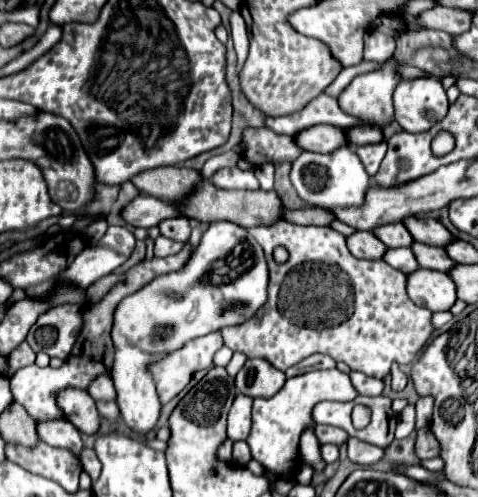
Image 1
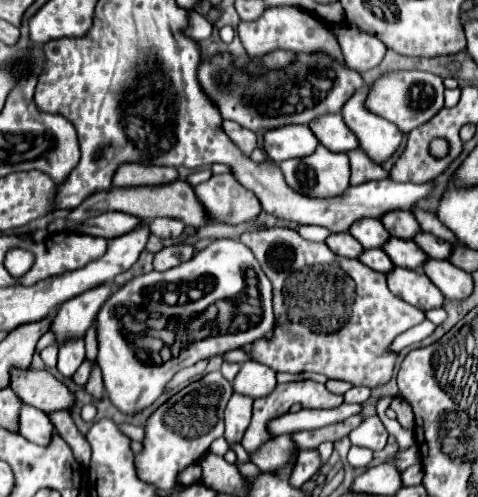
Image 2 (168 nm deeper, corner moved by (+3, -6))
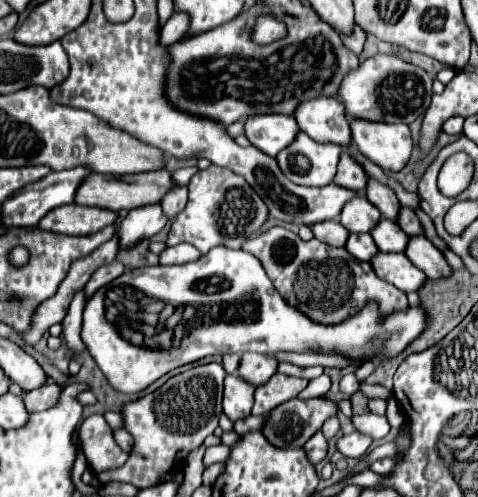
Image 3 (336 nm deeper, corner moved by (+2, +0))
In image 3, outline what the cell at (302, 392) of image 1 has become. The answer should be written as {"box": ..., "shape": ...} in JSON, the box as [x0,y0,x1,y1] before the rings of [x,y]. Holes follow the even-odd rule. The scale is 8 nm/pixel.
{"box":[253,374,309,414],"shape":[[[275,374],[267,384],[257,386],[255,390],[255,406],[253,414],[269,414],[275,406],[295,398],[305,386],[309,384],[307,378],[295,378],[295,376],[285,376],[285,374]]]}

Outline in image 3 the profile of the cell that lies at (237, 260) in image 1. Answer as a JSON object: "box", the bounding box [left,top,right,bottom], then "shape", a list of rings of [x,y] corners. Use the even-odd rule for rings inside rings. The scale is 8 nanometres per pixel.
{"box":[81,244,425,394],"shape":[[[223,244],[211,248],[207,254],[203,254],[199,260],[189,262],[189,264],[181,264],[181,266],[143,266],[143,268],[135,268],[129,270],[125,274],[121,274],[115,282],[107,284],[105,288],[99,288],[85,304],[83,310],[83,332],[81,338],[87,344],[89,354],[95,358],[97,366],[101,368],[101,372],[105,374],[105,378],[109,380],[109,384],[123,394],[137,394],[143,392],[147,386],[151,386],[155,380],[159,380],[163,374],[185,366],[189,362],[201,360],[205,356],[213,356],[213,354],[233,354],[233,352],[259,352],[259,354],[275,354],[279,350],[291,350],[291,352],[315,352],[315,350],[323,350],[323,352],[333,352],[339,350],[351,358],[371,358],[371,360],[381,360],[385,356],[395,356],[397,352],[401,352],[411,340],[417,338],[417,334],[421,334],[421,328],[425,328],[425,320],[423,320],[423,312],[421,306],[411,306],[407,312],[395,312],[393,316],[387,318],[379,318],[377,312],[377,304],[369,302],[357,316],[351,316],[349,320],[337,324],[337,326],[319,326],[313,324],[307,316],[303,316],[301,312],[293,310],[291,306],[285,304],[285,300],[279,296],[279,292],[273,288],[271,280],[267,278],[261,262],[245,250],[235,250],[235,248],[227,248]],[[137,294],[149,296],[153,300],[161,300],[173,306],[197,306],[197,304],[205,304],[205,306],[213,306],[213,304],[231,304],[231,302],[249,302],[253,300],[257,304],[257,312],[251,314],[249,320],[233,320],[233,322],[225,322],[225,318],[219,318],[217,322],[211,324],[203,324],[199,328],[193,328],[189,332],[189,336],[185,336],[179,346],[163,352],[163,350],[151,350],[145,346],[137,346],[131,340],[133,334],[133,320],[129,320],[127,310],[123,306],[125,298],[133,298]]]}

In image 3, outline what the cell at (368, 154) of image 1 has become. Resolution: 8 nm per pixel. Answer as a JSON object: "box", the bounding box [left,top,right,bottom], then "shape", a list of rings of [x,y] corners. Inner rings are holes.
{"box":[333,150,369,192],"shape":[[[345,150],[341,154],[339,170],[337,170],[337,176],[335,176],[333,182],[343,186],[343,188],[353,188],[355,192],[363,192],[365,184],[369,182],[369,176],[367,176],[365,168]]]}

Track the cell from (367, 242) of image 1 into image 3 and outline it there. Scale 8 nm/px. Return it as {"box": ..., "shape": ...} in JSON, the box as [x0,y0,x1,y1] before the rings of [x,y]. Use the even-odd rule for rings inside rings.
{"box":[311,220,349,248],"shape":[[[329,220],[329,222],[321,222],[321,224],[315,224],[311,226],[313,228],[313,234],[317,240],[329,244],[329,246],[337,246],[337,248],[343,248],[347,244],[347,238],[349,238],[349,230],[341,226],[339,220]]]}

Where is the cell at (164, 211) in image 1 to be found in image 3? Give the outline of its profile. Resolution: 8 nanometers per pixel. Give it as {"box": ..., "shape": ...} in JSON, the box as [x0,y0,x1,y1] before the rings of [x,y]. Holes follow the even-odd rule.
{"box":[37,204,119,234],"shape":[[[67,204],[67,206],[51,210],[47,216],[41,218],[37,226],[41,230],[51,230],[61,234],[93,234],[103,230],[105,226],[115,224],[117,218],[119,214],[111,210]]]}

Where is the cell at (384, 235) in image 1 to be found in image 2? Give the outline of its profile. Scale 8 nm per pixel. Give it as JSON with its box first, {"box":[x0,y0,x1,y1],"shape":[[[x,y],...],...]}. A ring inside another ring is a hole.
{"box":[348,218,388,248],"shape":[[[362,218],[362,222],[354,222],[348,230],[364,248],[380,248],[388,238],[388,230],[376,218]]]}

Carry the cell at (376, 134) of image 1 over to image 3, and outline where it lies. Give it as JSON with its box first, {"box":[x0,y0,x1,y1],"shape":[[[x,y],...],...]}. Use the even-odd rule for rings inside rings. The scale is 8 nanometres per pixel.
{"box":[295,98,351,148],"shape":[[[317,98],[301,104],[295,112],[299,128],[317,142],[333,142],[343,148],[351,146],[351,128],[345,106],[337,98]]]}

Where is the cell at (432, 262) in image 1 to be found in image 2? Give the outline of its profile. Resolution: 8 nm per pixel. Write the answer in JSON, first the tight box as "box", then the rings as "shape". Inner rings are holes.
{"box":[382,238,426,270],"shape":[[[388,238],[388,244],[382,246],[382,250],[388,254],[388,258],[394,262],[394,266],[418,270],[426,262],[426,254],[412,242],[402,238]]]}

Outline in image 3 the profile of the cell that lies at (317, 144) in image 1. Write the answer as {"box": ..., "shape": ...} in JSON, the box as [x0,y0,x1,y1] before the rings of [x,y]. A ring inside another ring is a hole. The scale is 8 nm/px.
{"box":[245,116,299,156],"shape":[[[253,116],[253,120],[245,122],[245,136],[269,156],[277,156],[293,144],[297,134],[299,126],[293,116]]]}

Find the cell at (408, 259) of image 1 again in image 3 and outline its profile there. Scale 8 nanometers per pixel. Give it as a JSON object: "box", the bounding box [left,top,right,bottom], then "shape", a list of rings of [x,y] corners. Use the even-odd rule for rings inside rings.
{"box":[347,234,379,262],"shape":[[[351,234],[347,246],[349,246],[349,252],[363,262],[369,262],[375,254],[379,254],[379,248],[375,246],[371,234]]]}

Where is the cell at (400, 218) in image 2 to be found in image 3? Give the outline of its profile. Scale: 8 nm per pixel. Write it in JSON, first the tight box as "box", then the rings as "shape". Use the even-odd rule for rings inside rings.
{"box":[367,178,401,222],"shape":[[[371,178],[367,184],[367,200],[379,208],[383,218],[397,222],[397,216],[401,212],[401,204],[399,204],[395,192],[391,192],[387,186],[383,186],[381,182]]]}

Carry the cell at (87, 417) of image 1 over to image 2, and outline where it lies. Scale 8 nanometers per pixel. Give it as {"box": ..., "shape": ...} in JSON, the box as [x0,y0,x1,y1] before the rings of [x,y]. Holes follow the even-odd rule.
{"box":[10,368,74,412],"shape":[[[12,368],[10,374],[10,388],[18,394],[18,398],[24,404],[34,406],[42,412],[72,408],[74,394],[52,372],[34,368],[24,368],[24,372],[20,372],[18,368]]]}

